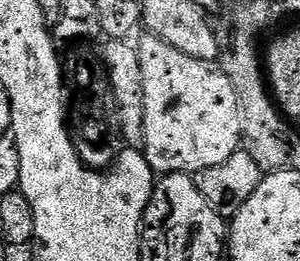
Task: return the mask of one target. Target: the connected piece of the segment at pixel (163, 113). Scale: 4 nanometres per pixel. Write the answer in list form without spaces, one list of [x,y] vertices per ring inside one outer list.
[[[151,34],[138,40],[142,62],[142,86],[144,87],[144,156],[153,173],[187,172],[195,174],[206,166],[218,166],[234,155],[242,144],[242,114],[238,106],[238,94],[226,73],[203,60],[195,60],[182,50],[174,50],[166,42]]]

